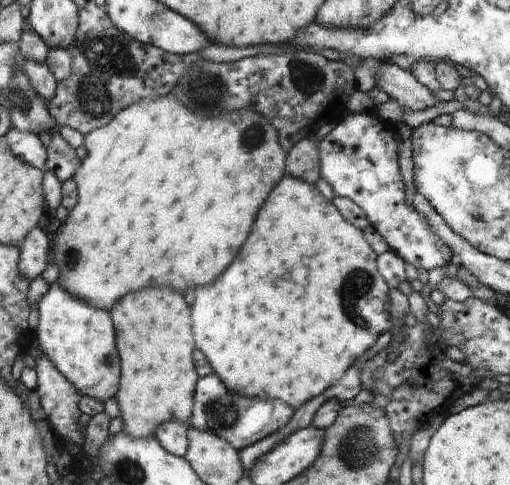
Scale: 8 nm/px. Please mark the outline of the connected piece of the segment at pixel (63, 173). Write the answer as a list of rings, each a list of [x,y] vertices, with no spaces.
[[[55,133],[51,135],[51,143],[46,151],[47,160],[43,170],[56,173],[61,182],[71,179],[80,166],[75,149],[59,133]]]

